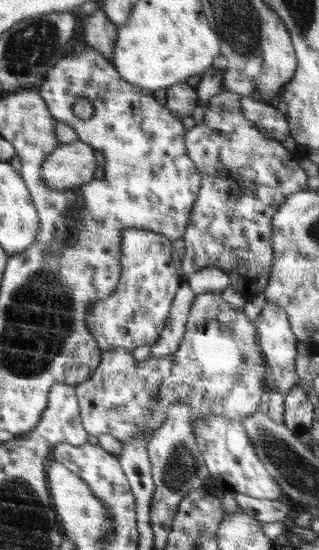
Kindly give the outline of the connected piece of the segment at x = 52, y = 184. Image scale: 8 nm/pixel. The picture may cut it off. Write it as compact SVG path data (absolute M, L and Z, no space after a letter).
M80 140L54 148L43 163L43 172L41 173L47 186L58 192L95 181L94 173L99 164L95 160L94 150L95 148L90 146L90 143Z

